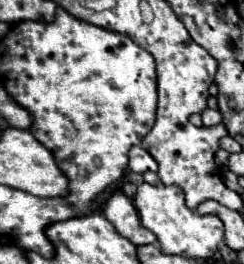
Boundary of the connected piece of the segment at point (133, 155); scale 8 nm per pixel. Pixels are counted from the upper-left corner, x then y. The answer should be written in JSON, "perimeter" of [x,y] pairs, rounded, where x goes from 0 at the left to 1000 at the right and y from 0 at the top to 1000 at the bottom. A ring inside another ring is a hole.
{"perimeter":[[[541,557],[533,564],[533,617],[525,617],[525,648],[549,655],[590,655],[590,648],[639,648],[648,625],[623,602],[623,587],[590,564],[590,557]]]}

